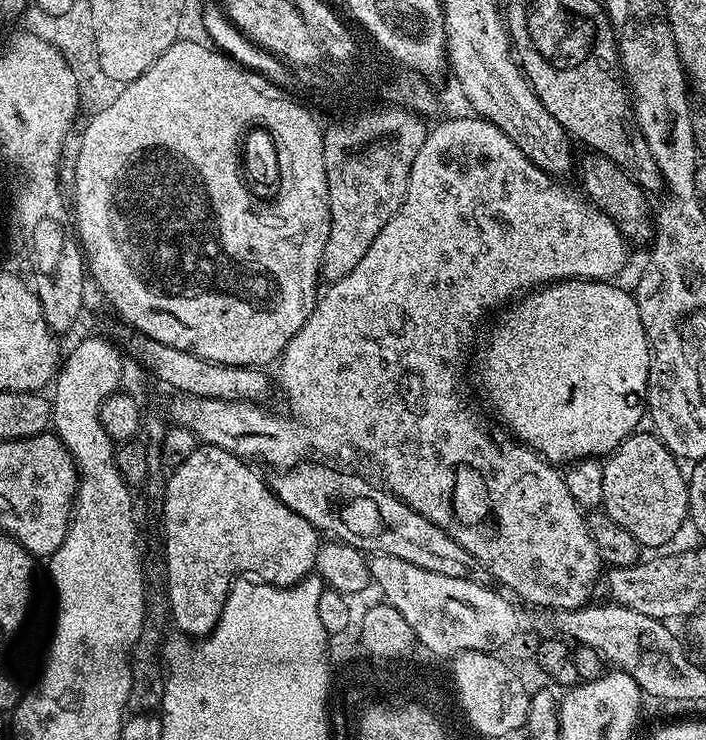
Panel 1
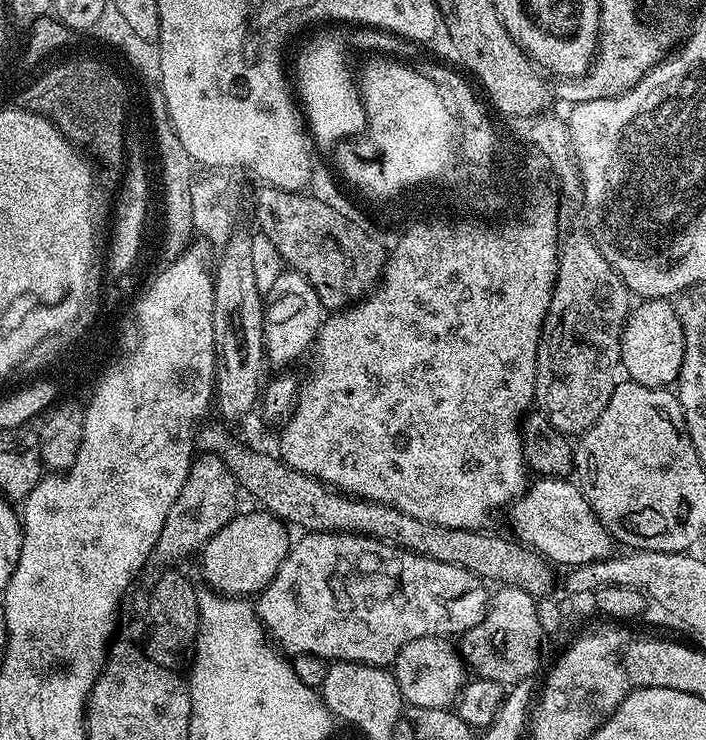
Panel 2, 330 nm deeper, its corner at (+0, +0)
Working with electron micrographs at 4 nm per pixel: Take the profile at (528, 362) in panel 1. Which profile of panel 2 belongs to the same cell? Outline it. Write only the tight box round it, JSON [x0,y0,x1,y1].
[620,299,684,388]

